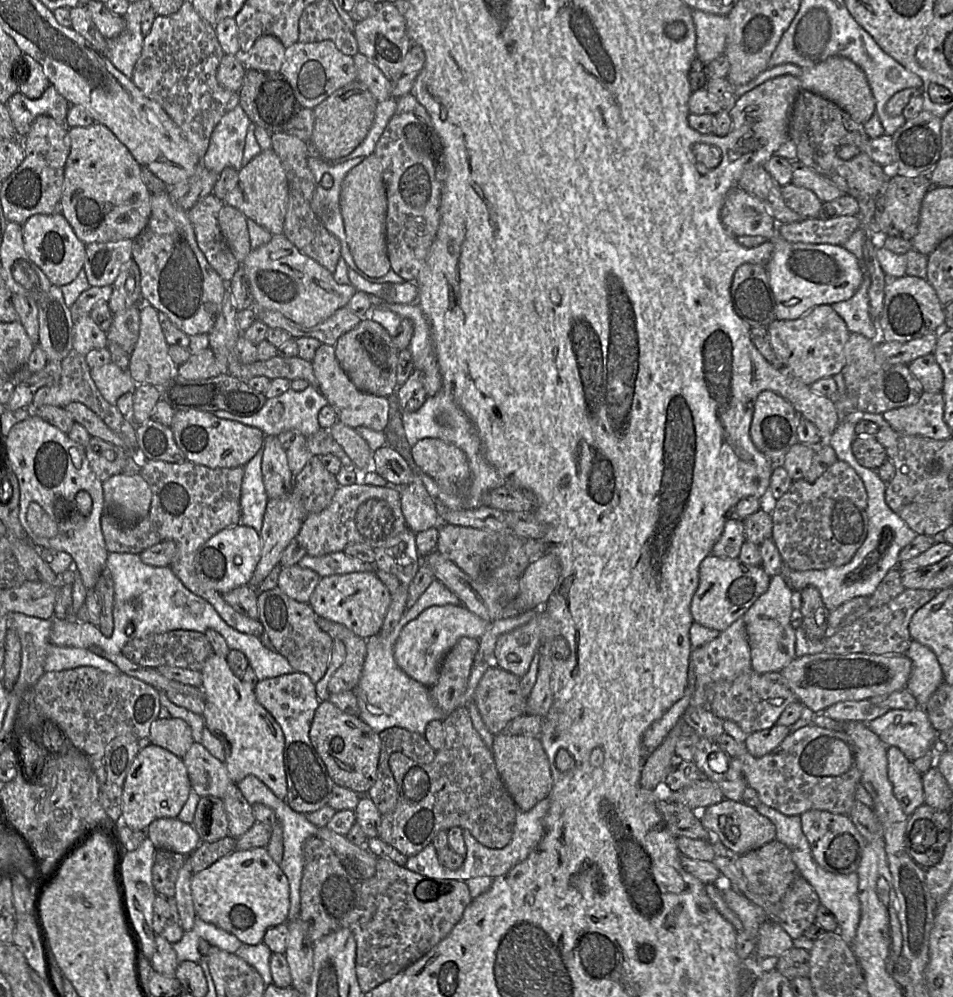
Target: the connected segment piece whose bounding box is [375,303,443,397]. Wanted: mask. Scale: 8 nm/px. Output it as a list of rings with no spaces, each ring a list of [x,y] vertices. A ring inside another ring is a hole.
[[[382,303],[375,306],[385,307],[401,319],[407,318],[412,321],[414,332],[409,349],[414,366],[422,375],[428,397],[436,395],[443,388],[442,376],[434,350],[430,324],[419,305]]]

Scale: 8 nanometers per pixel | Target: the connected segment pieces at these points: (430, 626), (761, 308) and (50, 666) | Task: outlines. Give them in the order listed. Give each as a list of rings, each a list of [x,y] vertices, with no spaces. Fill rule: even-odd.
[[[433,605],[409,621],[400,631],[394,645],[394,659],[400,669],[426,687],[433,686],[439,676],[442,660],[462,637],[479,640],[490,622],[463,605]]]
[[[746,263],[739,266],[730,294],[735,313],[751,328],[768,327],[775,320],[775,298],[766,265]]]
[[[49,644],[44,664],[45,672],[69,670],[85,666],[94,667],[109,674],[121,673],[114,663],[96,655],[89,649]]]

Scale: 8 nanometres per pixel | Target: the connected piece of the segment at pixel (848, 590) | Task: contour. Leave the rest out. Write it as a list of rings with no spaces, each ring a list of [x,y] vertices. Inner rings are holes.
[[[843,417],[836,426],[833,434],[826,439],[833,448],[839,460],[852,467],[862,480],[867,493],[868,532],[863,544],[858,548],[853,558],[842,566],[826,569],[794,571],[784,566],[781,575],[793,591],[801,591],[806,587],[818,590],[821,600],[829,611],[856,597],[868,598],[873,594],[887,572],[898,567],[899,553],[915,537],[916,533],[897,515],[885,502],[886,483],[876,472],[861,466],[852,452],[852,442],[856,437],[855,424],[844,421]]]

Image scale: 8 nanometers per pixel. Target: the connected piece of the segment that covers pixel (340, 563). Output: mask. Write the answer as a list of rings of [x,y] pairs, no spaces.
[[[344,551],[323,556],[305,555],[297,565],[315,571],[321,578],[351,572],[377,572],[373,563],[363,562],[357,558],[350,557]]]

